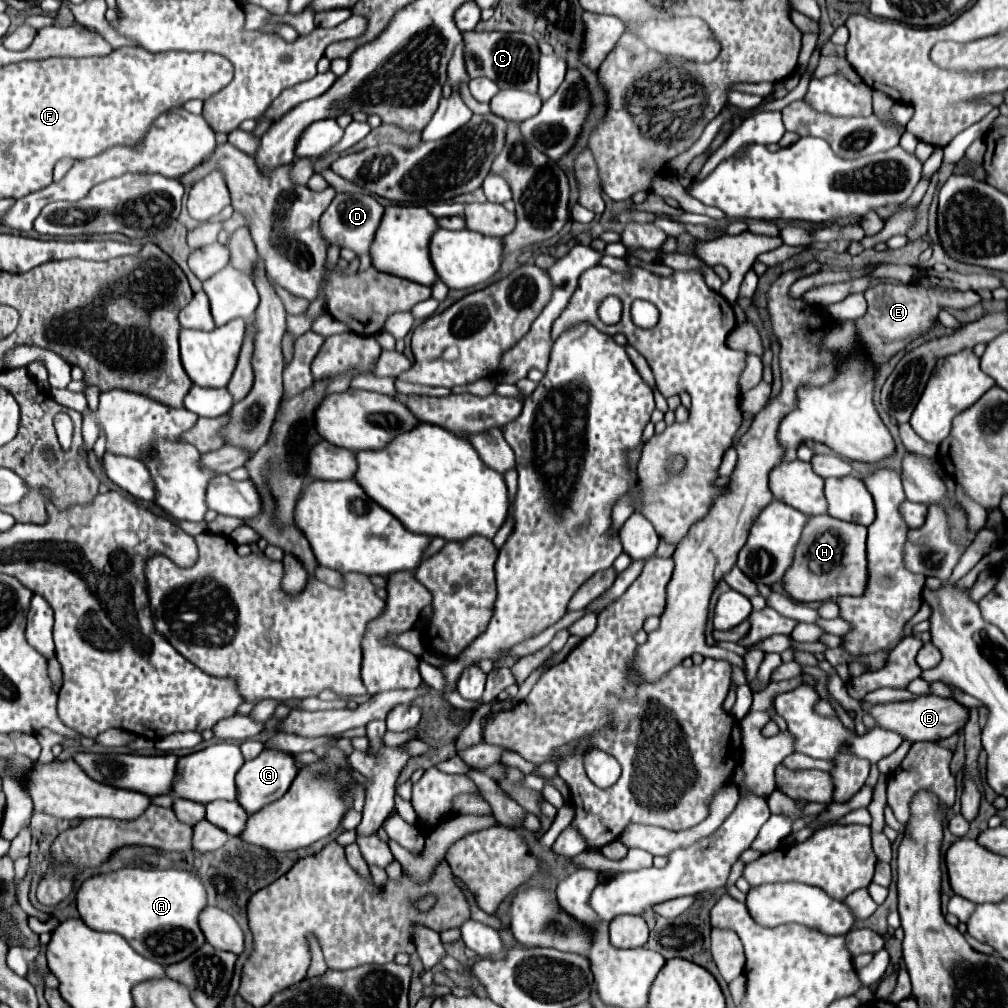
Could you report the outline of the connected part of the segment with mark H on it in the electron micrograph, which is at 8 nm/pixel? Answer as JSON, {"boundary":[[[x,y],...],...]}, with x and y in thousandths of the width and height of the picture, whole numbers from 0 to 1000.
{"boundary":[[[821,510],[806,512],[776,577],[778,585],[792,597],[821,597],[833,591],[855,591],[861,581],[859,522],[829,516]]]}

